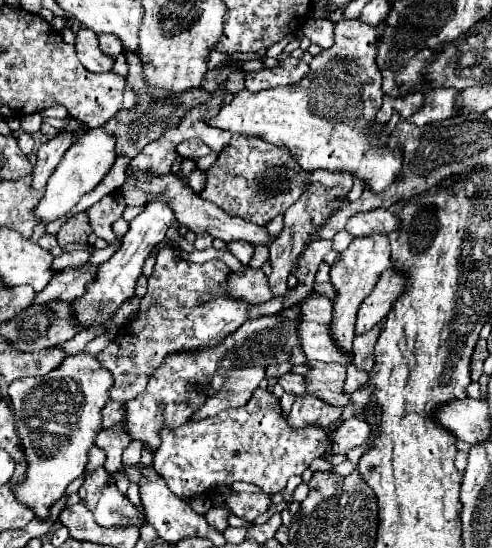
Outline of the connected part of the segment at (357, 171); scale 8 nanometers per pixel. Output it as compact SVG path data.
M342 19L336 23L336 29L334 29L334 45L326 51L322 51L320 55L316 55L310 63L310 73L296 85L290 85L290 87L276 87L276 89L266 89L266 91L258 91L258 93L252 93L252 91L240 91L234 95L232 103L228 103L226 107L220 109L218 117L214 117L210 121L212 127L218 127L218 129L226 129L230 133L242 133L242 135L258 135L278 147L290 147L292 155L298 159L298 163L302 165L302 169L306 171L316 171L316 169L326 169L330 173L350 173L352 177L356 177L358 181L364 183L364 187L370 187L374 193L382 193L384 189L388 189L394 181L398 181L398 175L402 173L402 151L396 151L396 149L390 149L388 145L368 145L368 123L374 123L376 119L376 113L380 111L382 107L382 75L376 67L376 39L378 39L378 33L376 33L376 27L370 27L368 23L362 23L360 19Z

